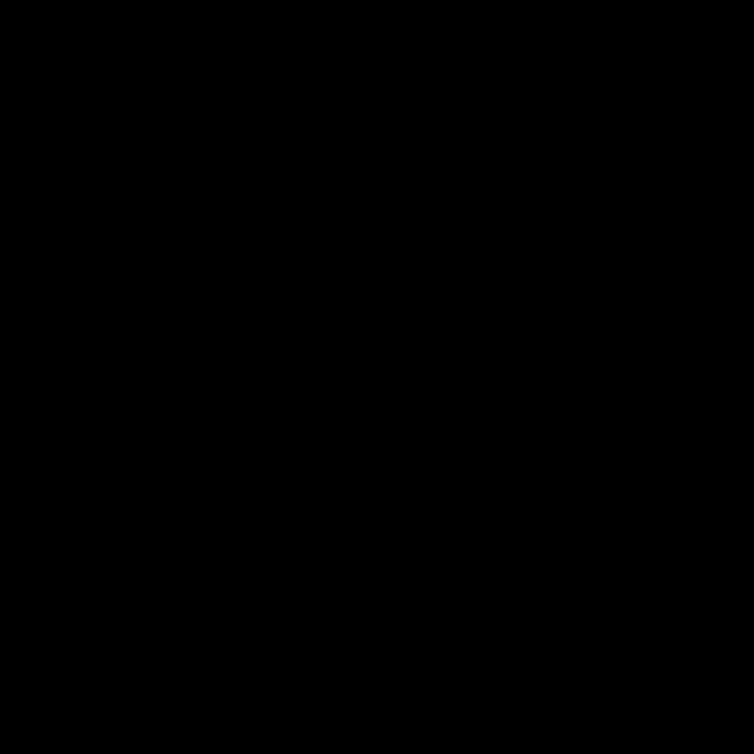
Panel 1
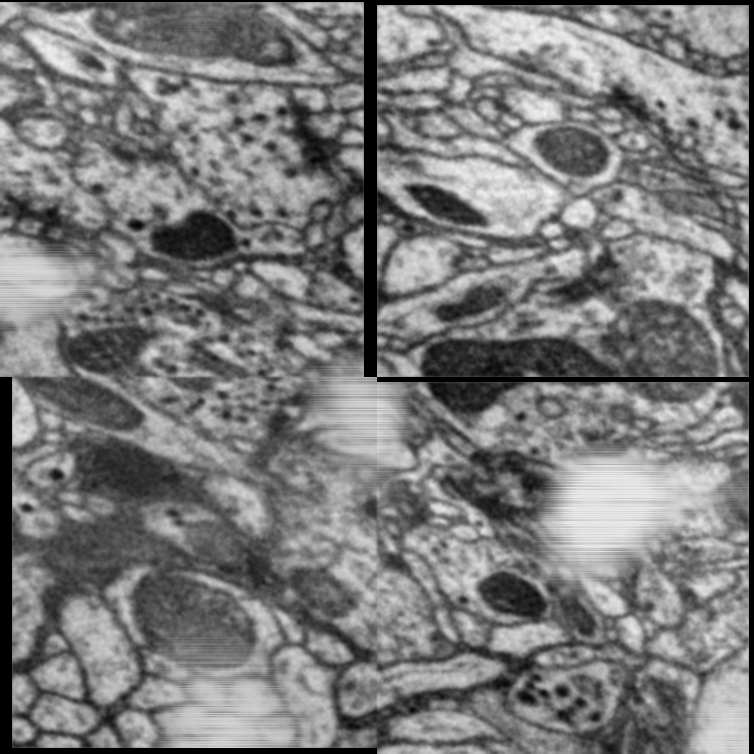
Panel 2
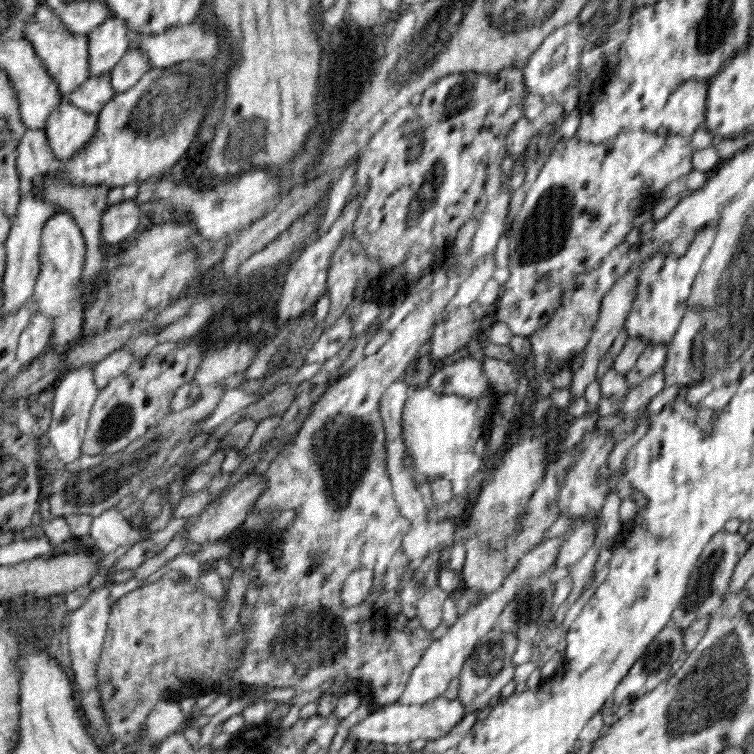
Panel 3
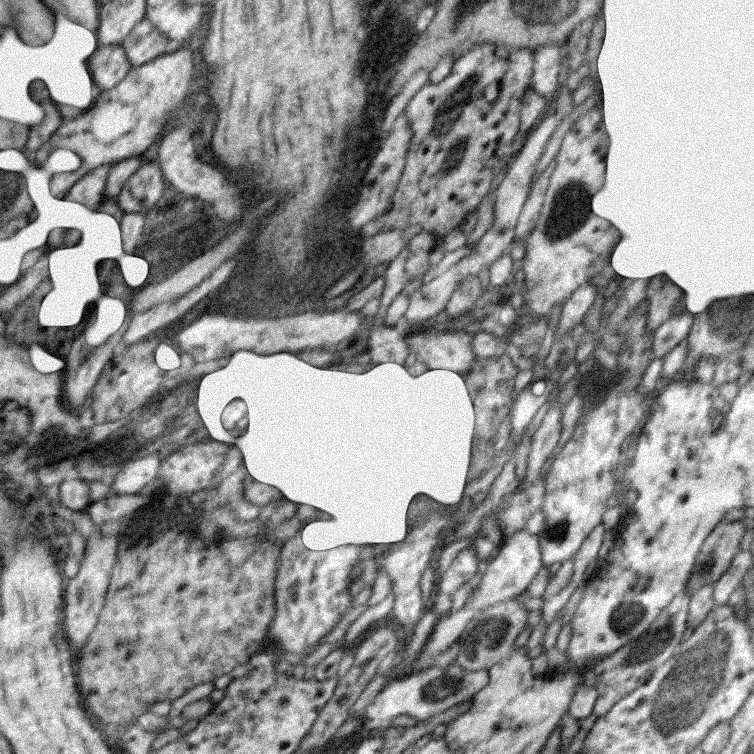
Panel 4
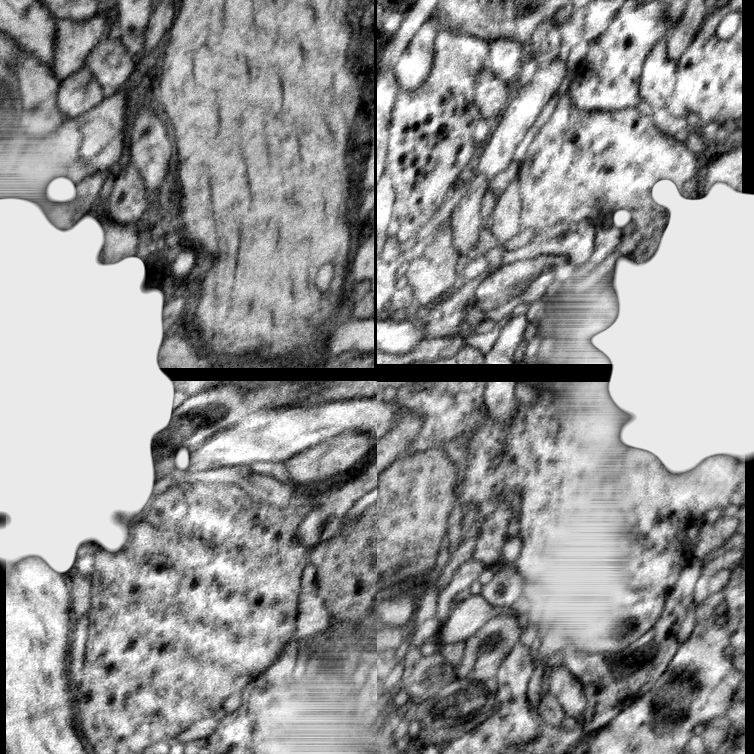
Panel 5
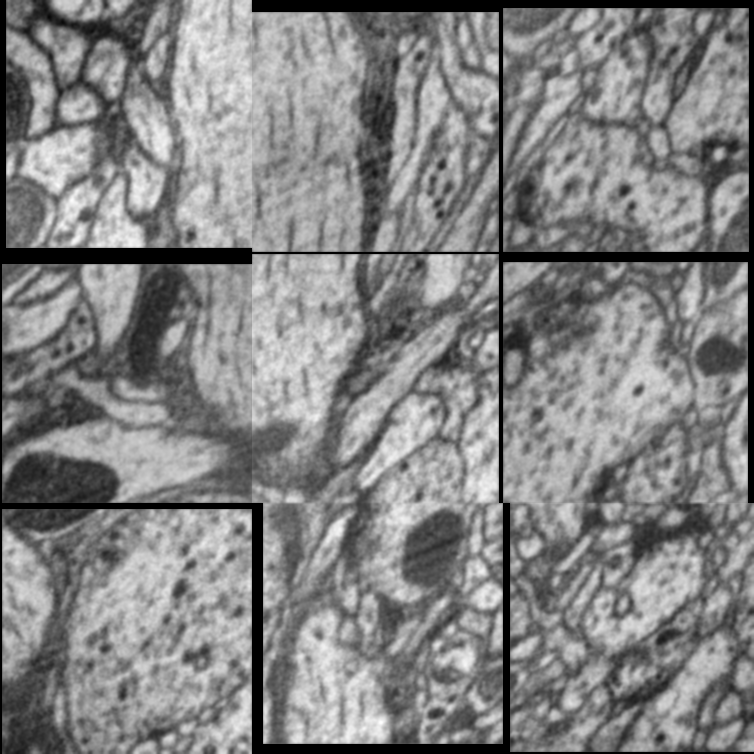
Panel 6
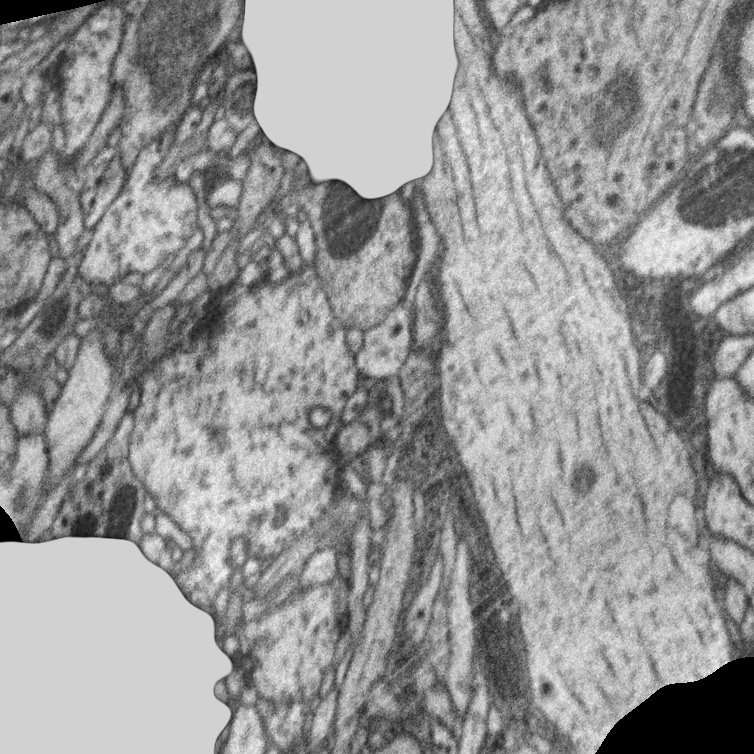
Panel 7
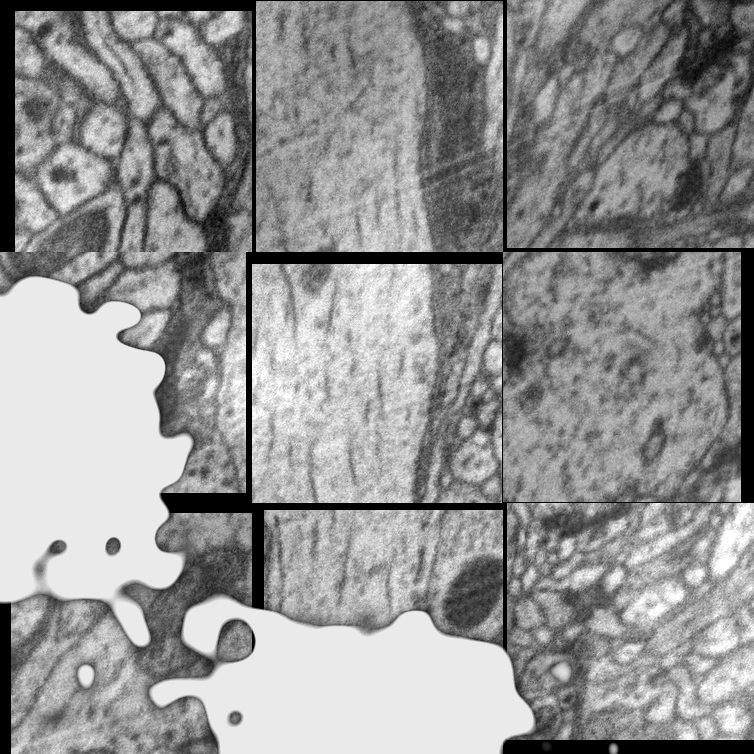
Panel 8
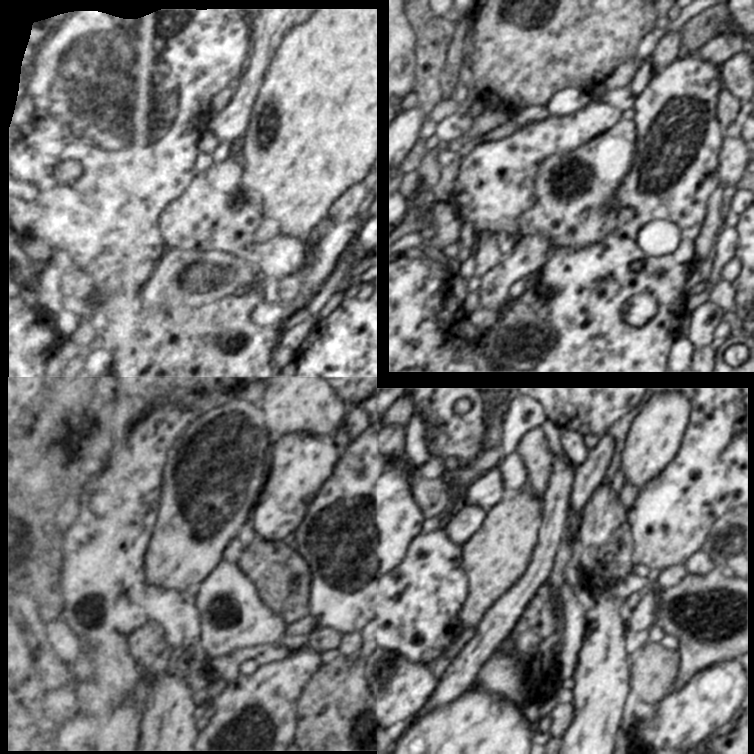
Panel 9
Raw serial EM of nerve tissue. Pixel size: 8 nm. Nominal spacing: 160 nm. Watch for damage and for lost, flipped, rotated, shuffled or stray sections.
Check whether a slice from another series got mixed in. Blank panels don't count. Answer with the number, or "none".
9

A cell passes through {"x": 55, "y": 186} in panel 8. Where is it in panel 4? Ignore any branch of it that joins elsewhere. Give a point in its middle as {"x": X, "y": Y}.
{"x": 126, "y": 120}

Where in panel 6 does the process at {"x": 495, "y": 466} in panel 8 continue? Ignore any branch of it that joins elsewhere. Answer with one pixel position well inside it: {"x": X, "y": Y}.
{"x": 419, "y": 418}

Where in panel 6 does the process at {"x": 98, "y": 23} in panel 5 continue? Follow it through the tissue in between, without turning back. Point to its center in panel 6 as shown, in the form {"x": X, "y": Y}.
{"x": 69, "y": 45}

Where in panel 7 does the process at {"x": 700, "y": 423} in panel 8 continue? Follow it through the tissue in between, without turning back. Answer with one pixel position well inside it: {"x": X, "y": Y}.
{"x": 221, "y": 437}

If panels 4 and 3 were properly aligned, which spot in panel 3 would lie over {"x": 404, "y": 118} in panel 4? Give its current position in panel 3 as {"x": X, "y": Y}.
{"x": 385, "y": 137}

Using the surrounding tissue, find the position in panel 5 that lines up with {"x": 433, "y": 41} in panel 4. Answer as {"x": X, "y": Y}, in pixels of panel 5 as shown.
{"x": 398, "y": 45}

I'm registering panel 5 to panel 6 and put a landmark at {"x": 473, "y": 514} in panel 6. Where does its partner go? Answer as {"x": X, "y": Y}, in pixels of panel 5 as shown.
{"x": 452, "y": 529}

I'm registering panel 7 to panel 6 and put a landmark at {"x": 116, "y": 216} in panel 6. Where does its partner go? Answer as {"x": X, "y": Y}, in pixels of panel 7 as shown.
{"x": 742, "y": 455}

